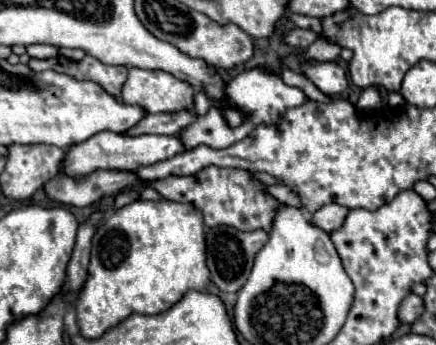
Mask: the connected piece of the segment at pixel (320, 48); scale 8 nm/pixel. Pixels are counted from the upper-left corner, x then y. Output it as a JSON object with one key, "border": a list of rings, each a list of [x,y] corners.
{"border":[[[319,37],[319,39],[305,51],[305,55],[311,57],[311,59],[315,59],[315,61],[331,61],[331,59],[335,59],[335,57],[339,55],[339,51],[341,51],[341,49],[339,49],[335,43],[327,41],[325,37]]]}

